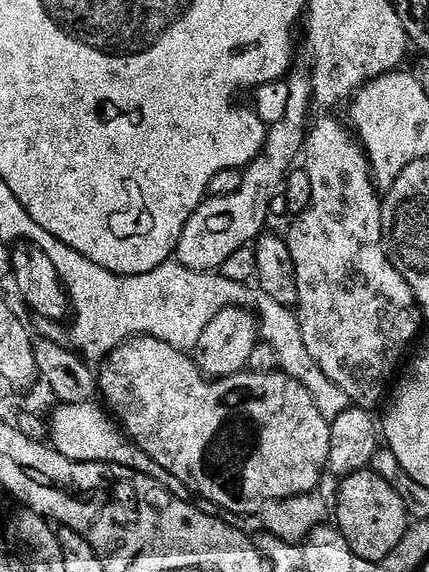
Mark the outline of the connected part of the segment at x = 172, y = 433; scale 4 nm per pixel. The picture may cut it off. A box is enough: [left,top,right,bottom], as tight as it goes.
[98,337,330,515]

